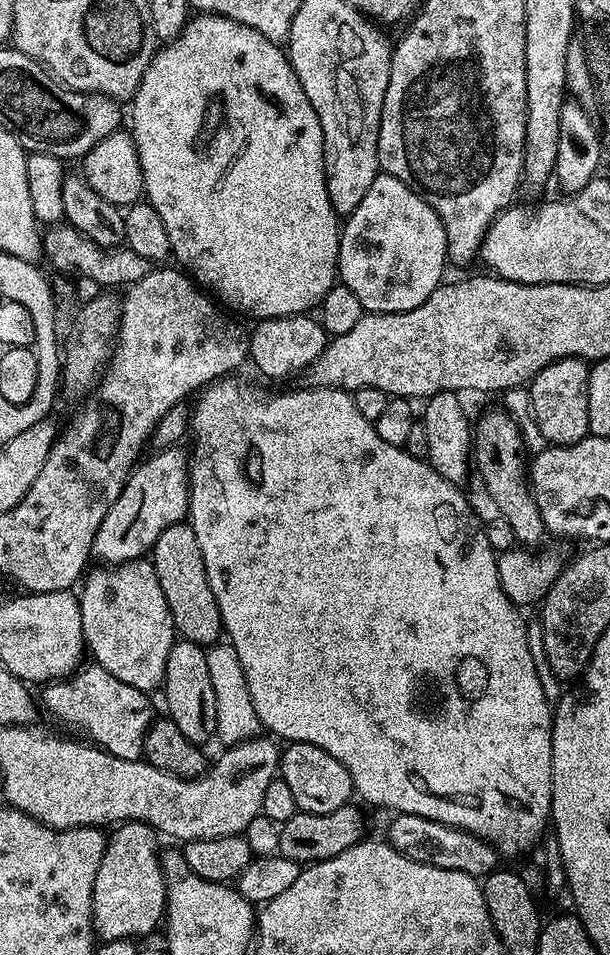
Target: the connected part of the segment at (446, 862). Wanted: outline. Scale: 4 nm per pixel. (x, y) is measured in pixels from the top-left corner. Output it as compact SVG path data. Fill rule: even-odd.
M401 812L391 817L388 824L388 836L386 842L398 854L410 858L419 864L426 866L438 866L442 870L458 870L462 874L470 874L477 878L489 876L497 871L498 853L491 844L479 840L474 834L464 832L460 828L451 828L430 818L422 818L418 814L406 814Z

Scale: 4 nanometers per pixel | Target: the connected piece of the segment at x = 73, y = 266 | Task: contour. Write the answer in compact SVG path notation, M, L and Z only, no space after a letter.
M52 226L43 233L42 256L45 261L48 259L58 271L76 272L77 277L90 278L98 286L116 286L112 284L131 286L146 278L146 274L154 268L153 261L142 258L142 254L134 254L134 250L126 246L105 250L71 226Z

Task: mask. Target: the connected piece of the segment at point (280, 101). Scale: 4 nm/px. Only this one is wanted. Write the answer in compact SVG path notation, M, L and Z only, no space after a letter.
M193 15L179 36L167 41L152 57L136 95L130 101L130 107L130 131L142 166L144 196L147 203L152 204L154 210L158 210L158 218L162 218L162 226L166 226L166 234L170 238L172 256L184 260L183 267L187 275L191 276L197 285L213 293L220 292L221 301L224 299L230 307L237 308L240 312L249 312L250 315L256 316L257 321L311 313L312 307L315 309L324 295L337 283L342 224L326 194L322 126L318 122L314 106L310 106L310 98L306 98L298 82L298 74L294 74L287 51L277 41L266 38L258 30L225 16Z

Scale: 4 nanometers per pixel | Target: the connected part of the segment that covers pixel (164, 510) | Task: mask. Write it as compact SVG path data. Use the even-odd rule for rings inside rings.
M173 446L171 448L162 448L156 451L153 451L151 454L152 457L148 461L145 459L143 462L137 463L136 467L132 470L132 475L128 477L128 480L124 484L124 489L122 494L118 494L118 498L114 502L114 506L110 506L110 510L106 514L106 518L102 518L102 526L98 526L98 534L94 538L92 543L92 556L95 557L101 565L111 566L114 564L125 564L131 560L139 560L141 558L147 557L151 553L152 548L158 542L158 538L162 534L162 530L166 530L170 526L181 523L188 516L188 494L190 491L190 456L186 451L183 452L183 447Z

